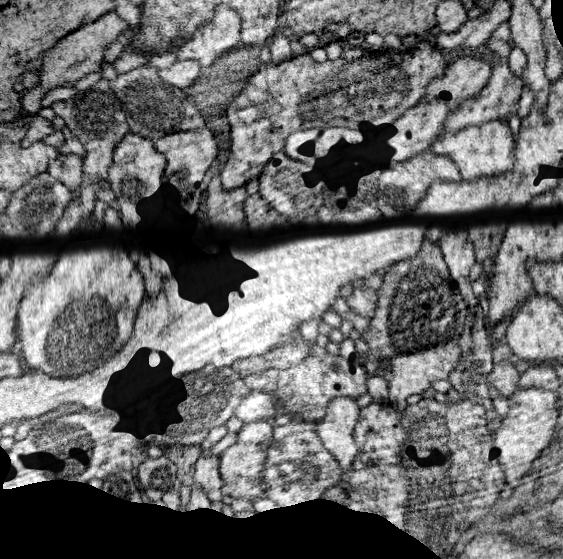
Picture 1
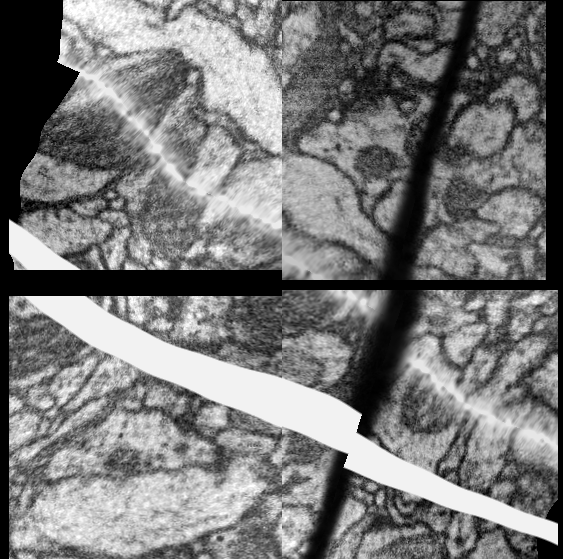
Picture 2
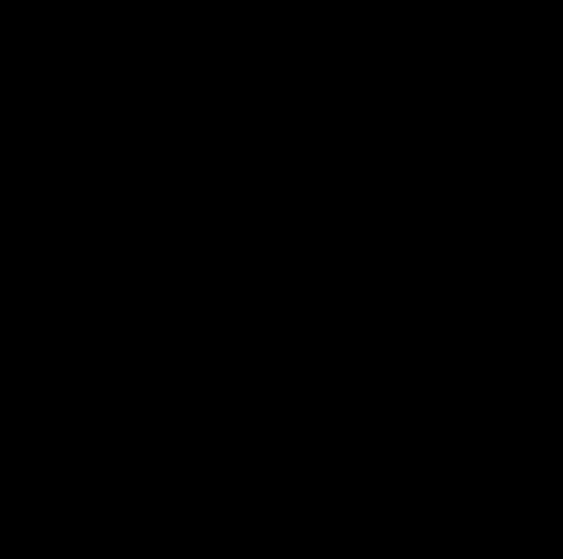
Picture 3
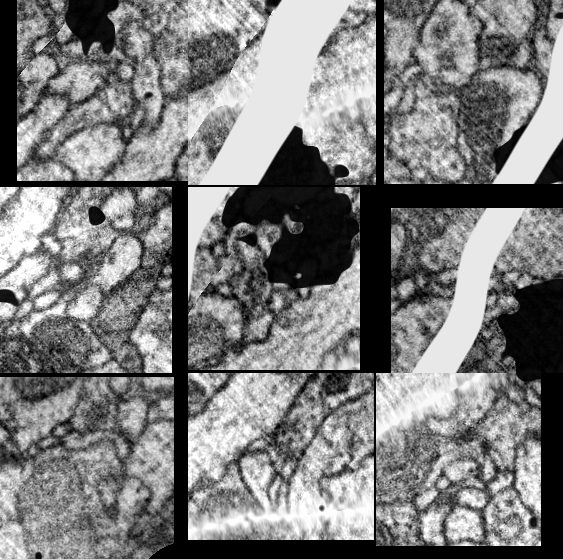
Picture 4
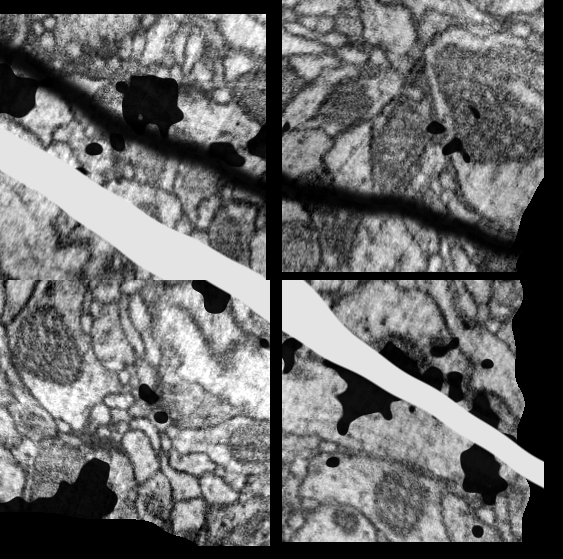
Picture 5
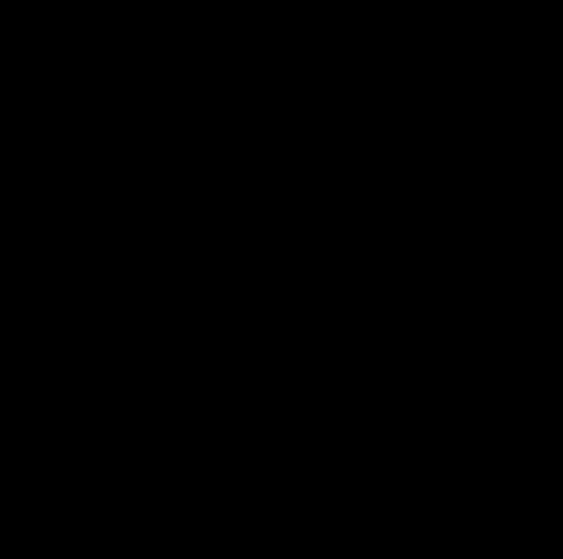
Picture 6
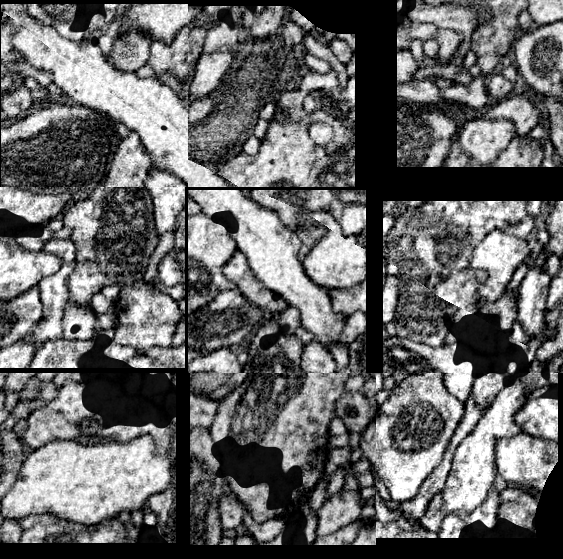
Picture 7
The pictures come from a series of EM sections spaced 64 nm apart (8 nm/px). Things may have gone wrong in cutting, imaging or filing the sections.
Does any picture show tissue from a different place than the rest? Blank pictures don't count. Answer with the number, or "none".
none

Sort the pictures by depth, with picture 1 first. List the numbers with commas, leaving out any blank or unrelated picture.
1, 4, 5, 2, 7

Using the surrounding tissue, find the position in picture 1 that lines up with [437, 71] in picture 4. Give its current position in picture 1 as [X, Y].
[126, 200]

